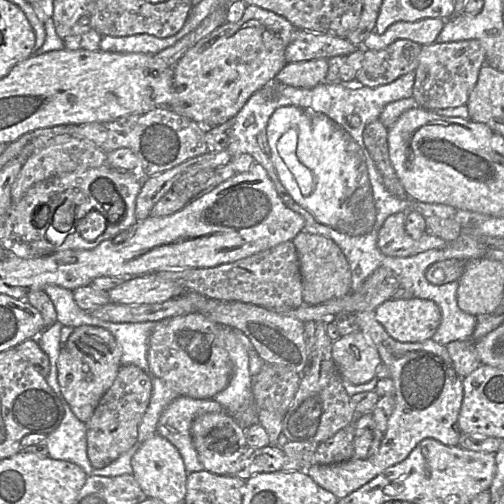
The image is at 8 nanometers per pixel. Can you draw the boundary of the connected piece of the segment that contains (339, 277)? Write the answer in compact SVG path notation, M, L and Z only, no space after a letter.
M300 232L292 240L296 248L302 279L302 298L308 305L318 305L351 291L352 271L340 247L321 235Z

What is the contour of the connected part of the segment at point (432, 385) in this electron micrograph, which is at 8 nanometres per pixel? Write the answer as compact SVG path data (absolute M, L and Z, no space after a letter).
M374 311L355 313L360 331L378 350L381 361L390 372L394 384L394 410L387 422L387 429L378 451L367 459L351 458L336 464L313 464L302 472L307 473L319 486L334 494L338 499L344 498L359 489L387 468L404 461L413 449L426 438L433 438L447 446L458 446L461 431L458 428L458 416L463 400L463 378L456 372L446 346L428 339L423 342L400 342L392 338L377 321Z

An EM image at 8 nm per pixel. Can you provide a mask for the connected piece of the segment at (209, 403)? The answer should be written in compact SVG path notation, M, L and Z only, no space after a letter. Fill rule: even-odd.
M178 396L165 407L159 417L157 433L178 449L188 473L205 470L193 444L191 426L196 417L211 412L226 410L214 399Z

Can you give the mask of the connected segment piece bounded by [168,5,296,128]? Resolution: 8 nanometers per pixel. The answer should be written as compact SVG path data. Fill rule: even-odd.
M247 5L242 18L236 23L224 22L207 36L200 39L196 44L189 48L179 61L174 66L173 81L171 87L171 102L168 106L170 109L179 113L199 124L205 128L223 126L231 121L250 99L250 97L267 86L270 82L276 80L276 75L287 64L285 60L285 49L289 44L296 28L285 17L278 15L272 11L260 8L255 5Z

